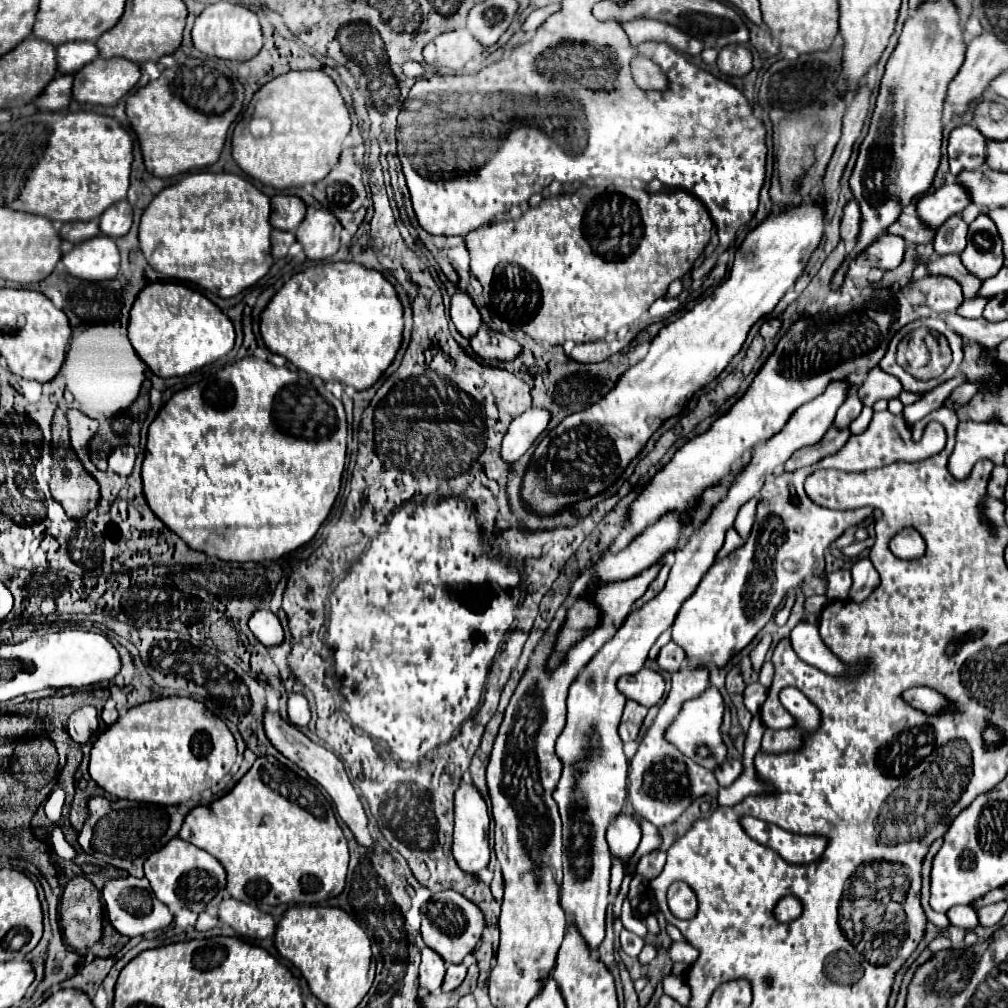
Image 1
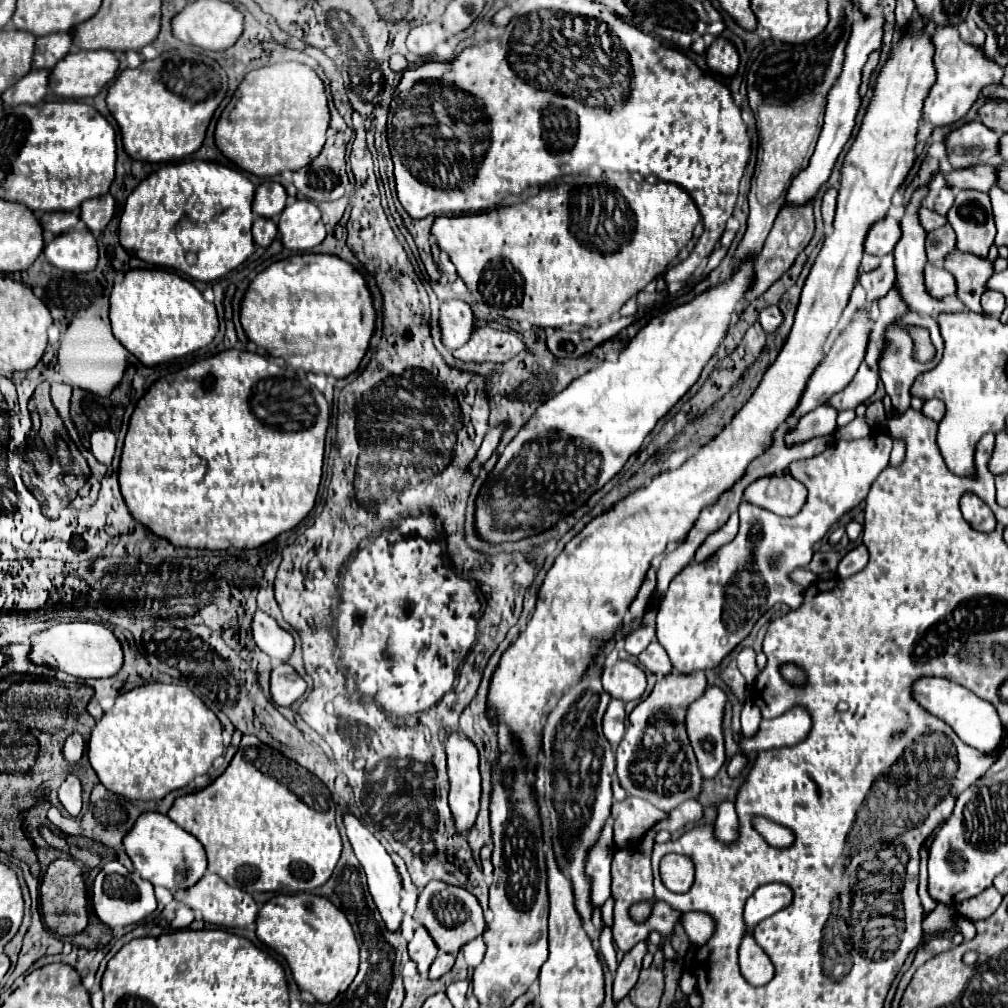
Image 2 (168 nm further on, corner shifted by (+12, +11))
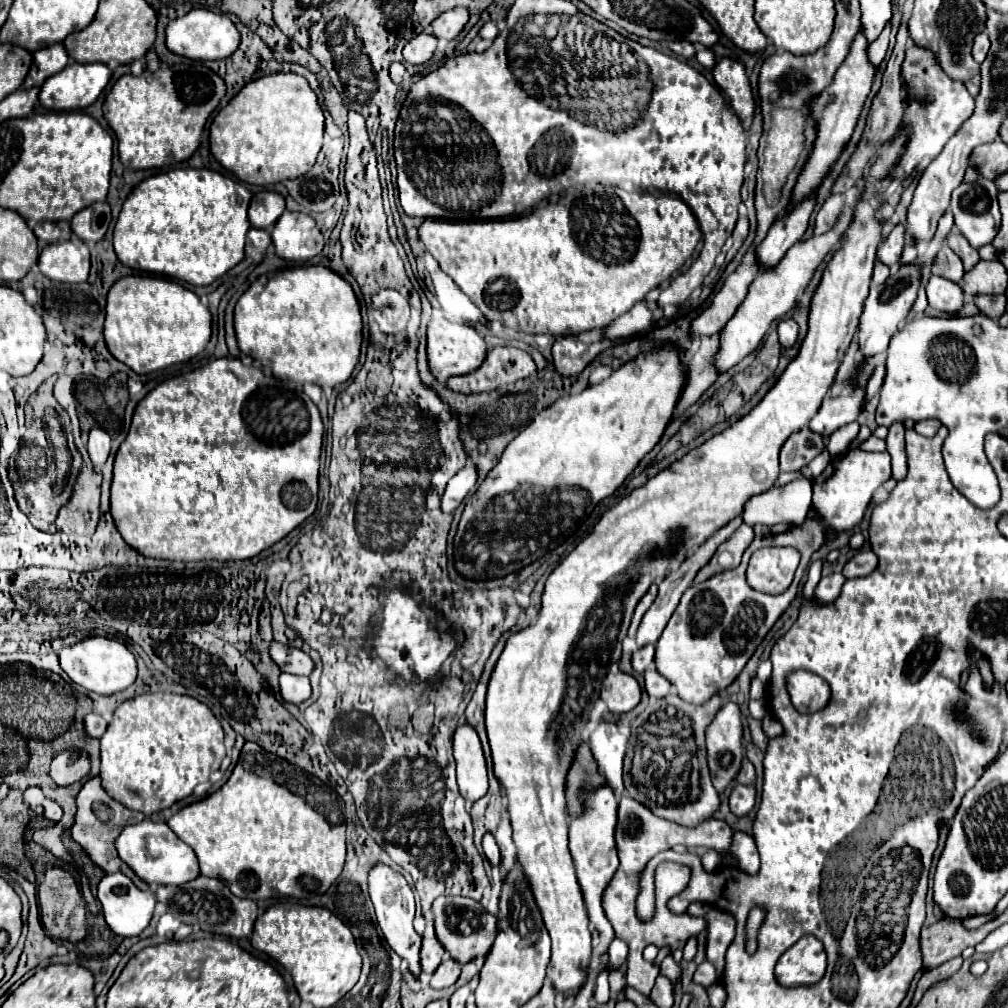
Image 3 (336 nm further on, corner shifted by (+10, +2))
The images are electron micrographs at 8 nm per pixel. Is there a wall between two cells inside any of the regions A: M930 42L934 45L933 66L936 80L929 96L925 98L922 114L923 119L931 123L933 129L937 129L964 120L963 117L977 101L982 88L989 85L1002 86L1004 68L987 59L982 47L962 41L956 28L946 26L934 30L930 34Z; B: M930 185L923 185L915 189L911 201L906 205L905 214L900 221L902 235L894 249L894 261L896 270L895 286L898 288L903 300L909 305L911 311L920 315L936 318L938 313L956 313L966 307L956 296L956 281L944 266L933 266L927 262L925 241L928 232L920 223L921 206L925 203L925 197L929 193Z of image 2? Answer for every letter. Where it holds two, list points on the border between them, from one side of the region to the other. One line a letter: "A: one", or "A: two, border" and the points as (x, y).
A: one
B: two, border (927, 262), (923, 268), (925, 289), (937, 298), (955, 295)

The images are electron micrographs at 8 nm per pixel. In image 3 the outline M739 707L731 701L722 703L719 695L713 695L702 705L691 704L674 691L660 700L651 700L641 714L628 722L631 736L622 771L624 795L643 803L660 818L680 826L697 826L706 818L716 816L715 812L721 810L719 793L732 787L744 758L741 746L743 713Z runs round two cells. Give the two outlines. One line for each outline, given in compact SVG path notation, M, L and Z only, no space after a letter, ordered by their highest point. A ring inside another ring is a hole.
M673 691L665 698L651 700L641 714L629 720L631 736L622 771L624 795L680 826L697 826L706 818L716 816L721 802L707 764L706 729L721 705L719 695L696 705L684 702Z
M727 701L722 703L715 714L710 726L706 729L706 750L707 750L707 764L710 770L710 776L718 793L729 790L732 783L736 781L736 776L739 773L742 765L744 754L742 751L742 711L739 711L740 706L734 702Z

